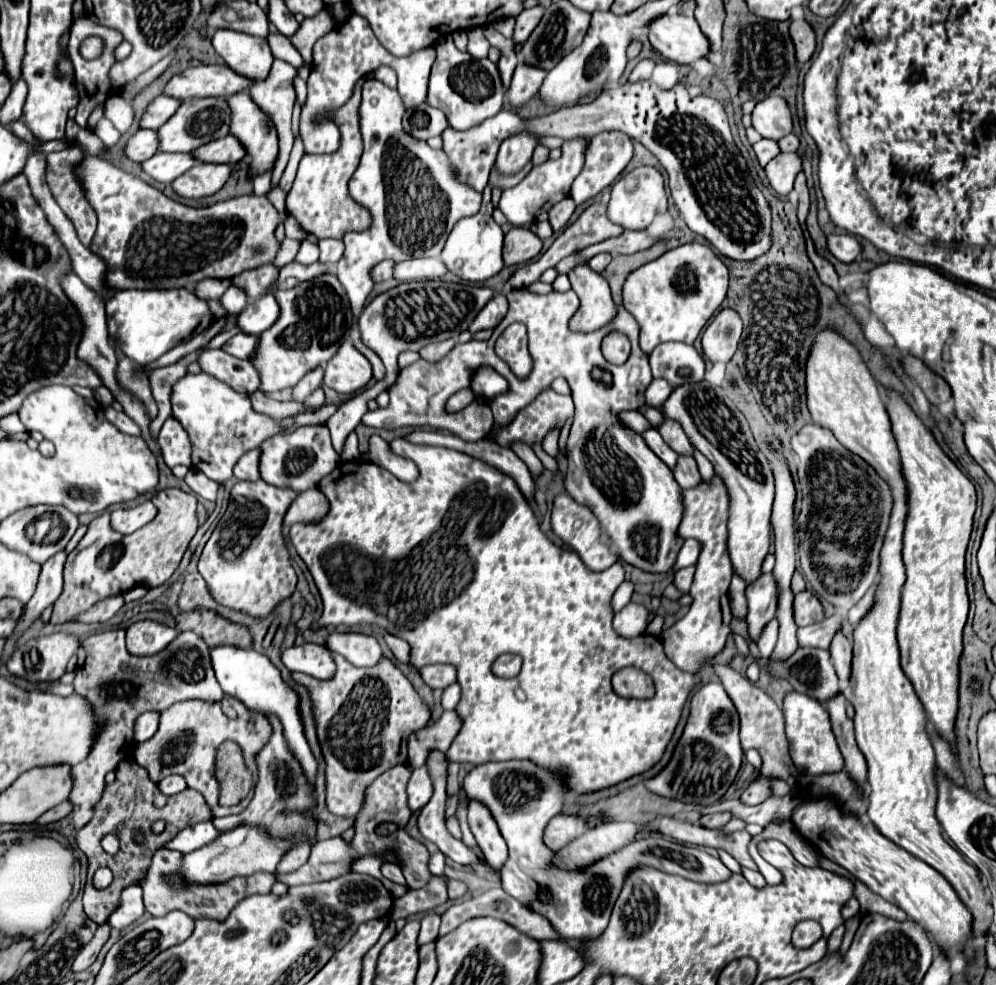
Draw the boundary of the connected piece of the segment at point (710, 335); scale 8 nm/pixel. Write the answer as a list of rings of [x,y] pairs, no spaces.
[[[731,308],[719,310],[713,322],[705,328],[701,338],[705,358],[709,362],[729,362],[737,350],[741,332],[743,332],[741,316]]]

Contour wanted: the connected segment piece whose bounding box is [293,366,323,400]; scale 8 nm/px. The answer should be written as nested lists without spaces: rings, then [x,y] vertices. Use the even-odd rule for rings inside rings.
[[[319,366],[319,368],[307,372],[307,376],[303,376],[303,380],[299,380],[299,384],[295,384],[293,398],[295,400],[305,400],[321,384],[323,384],[323,368]]]

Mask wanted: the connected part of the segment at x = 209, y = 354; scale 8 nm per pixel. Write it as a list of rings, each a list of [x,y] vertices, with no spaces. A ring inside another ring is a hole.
[[[221,348],[201,352],[197,362],[205,374],[215,376],[217,380],[235,388],[235,392],[253,394],[259,388],[259,374],[249,364],[249,360],[239,360],[239,358],[223,352]]]

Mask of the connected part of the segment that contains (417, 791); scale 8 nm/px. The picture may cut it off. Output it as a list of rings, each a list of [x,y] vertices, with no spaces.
[[[421,766],[421,768],[413,770],[413,776],[409,780],[409,808],[411,810],[423,808],[431,796],[433,796],[431,776],[429,776],[427,768]]]

